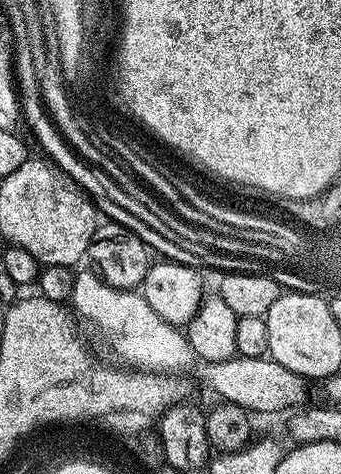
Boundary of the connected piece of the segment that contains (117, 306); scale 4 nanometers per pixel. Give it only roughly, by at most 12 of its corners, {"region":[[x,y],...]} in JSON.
{"region":[[90,269],[70,287],[70,305],[136,358],[184,361],[182,329],[142,293],[114,290]]}

